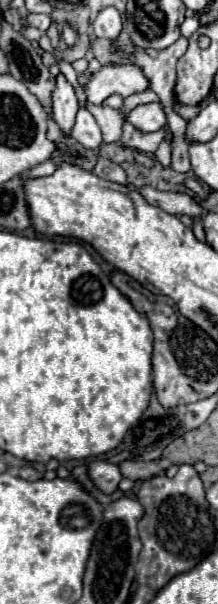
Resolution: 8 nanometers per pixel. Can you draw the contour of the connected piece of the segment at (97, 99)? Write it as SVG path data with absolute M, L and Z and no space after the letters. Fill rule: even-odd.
M108 62L100 70L92 72L86 82L88 102L94 106L102 106L102 102L112 94L128 98L144 90L150 90L150 82L138 64Z

